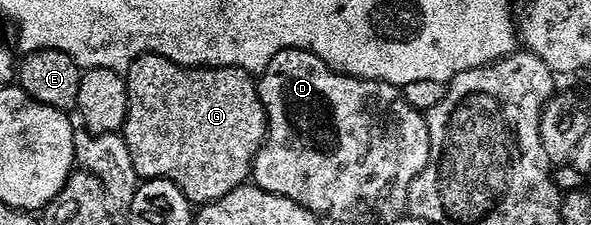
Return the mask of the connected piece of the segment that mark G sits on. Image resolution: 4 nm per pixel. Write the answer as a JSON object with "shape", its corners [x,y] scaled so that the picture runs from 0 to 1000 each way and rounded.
{"shape":[[[261,231],[242,240],[222,276],[218,316],[210,324],[212,396],[218,467],[212,511],[212,564],[208,600],[215,631],[215,667],[222,684],[222,738],[228,738],[228,773],[234,791],[247,800],[288,800],[320,884],[321,911],[338,916],[355,907],[377,862],[398,844],[406,818],[416,813],[423,796],[428,756],[428,707],[442,658],[442,636],[448,622],[448,476],[435,413],[433,351],[423,324],[413,320],[409,302],[316,302],[311,284],[298,284],[283,258],[276,258]]]}

